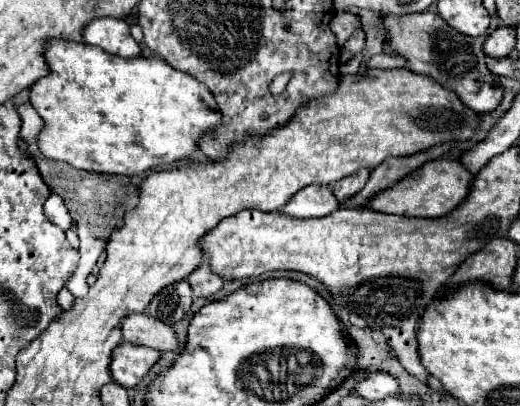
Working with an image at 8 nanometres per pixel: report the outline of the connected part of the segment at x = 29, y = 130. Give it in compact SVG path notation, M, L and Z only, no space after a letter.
M21 104L17 108L17 112L19 112L21 122L23 122L21 138L27 140L29 152L33 154L45 184L51 188L51 192L55 192L63 198L65 206L69 208L73 222L77 224L77 234L81 240L81 246L79 246L81 260L79 260L75 274L71 276L71 280L65 286L71 290L71 294L75 298L81 298L89 292L87 276L91 274L91 270L95 268L99 258L105 254L105 246L107 246L109 236L113 234L113 230L121 228L121 224L125 220L125 212L133 210L137 206L139 186L135 186L131 182L131 178L127 178L127 176L105 176L105 174L81 172L81 170L65 164L65 162L57 162L57 160L49 160L45 156L41 156L41 150L37 144L37 132L41 132L41 116L37 116L37 112L31 108L31 104Z

